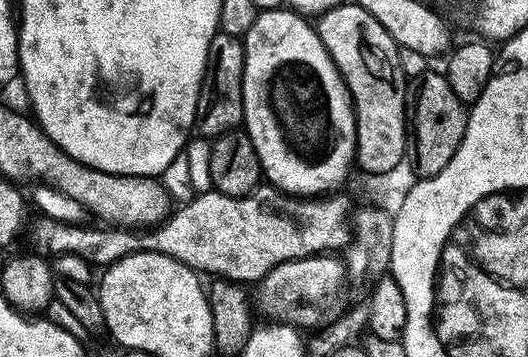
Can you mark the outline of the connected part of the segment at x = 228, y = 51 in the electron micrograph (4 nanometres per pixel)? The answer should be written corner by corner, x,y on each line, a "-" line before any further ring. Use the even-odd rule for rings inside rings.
218,32
209,43
207,70
201,83
197,99
195,123
198,132
203,132
207,139
214,139
231,129
243,125
243,72
245,71
245,47
242,37
234,37
225,32

